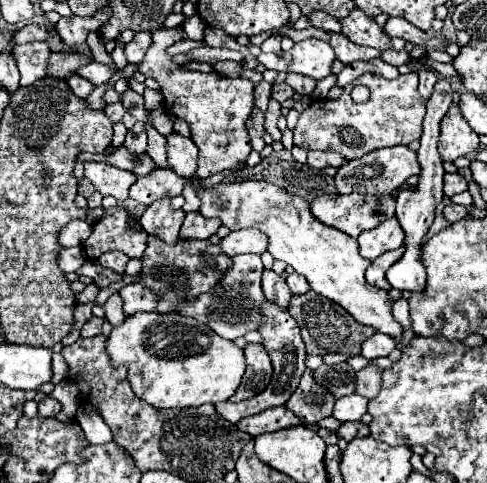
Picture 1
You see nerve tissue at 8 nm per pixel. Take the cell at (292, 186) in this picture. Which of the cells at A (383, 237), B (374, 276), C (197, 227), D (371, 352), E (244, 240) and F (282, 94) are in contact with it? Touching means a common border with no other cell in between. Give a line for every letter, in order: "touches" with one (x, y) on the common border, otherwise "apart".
A: touches (360, 253)
B: touches (370, 283)
C: touches (210, 217)
D: touches (387, 335)
E: touches (258, 230)
F: apart

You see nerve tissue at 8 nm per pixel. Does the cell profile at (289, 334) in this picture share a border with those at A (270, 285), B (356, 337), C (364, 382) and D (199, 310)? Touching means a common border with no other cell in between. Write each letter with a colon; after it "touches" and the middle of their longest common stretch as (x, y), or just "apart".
A: touches (275, 303)
B: touches (298, 329)
C: apart
D: touches (260, 314)

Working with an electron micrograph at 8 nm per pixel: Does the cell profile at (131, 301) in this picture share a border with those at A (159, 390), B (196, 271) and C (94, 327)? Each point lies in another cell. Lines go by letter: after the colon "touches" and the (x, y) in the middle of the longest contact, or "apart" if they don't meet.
A: touches (140, 311)
B: touches (152, 292)
C: apart

